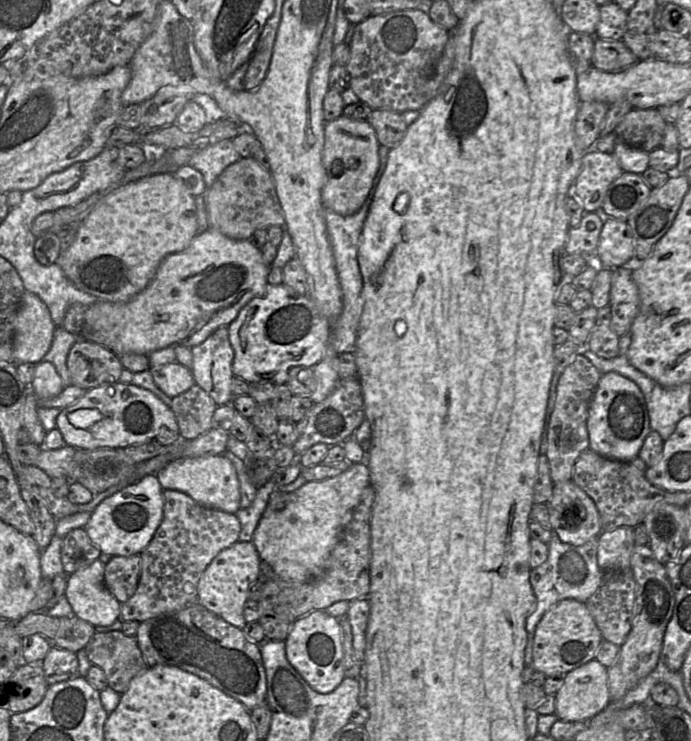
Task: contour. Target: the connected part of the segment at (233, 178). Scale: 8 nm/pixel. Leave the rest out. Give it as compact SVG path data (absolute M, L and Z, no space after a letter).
M253 157L229 165L203 195L209 228L234 240L249 240L253 233L271 226L285 228L285 215L276 194L273 177Z

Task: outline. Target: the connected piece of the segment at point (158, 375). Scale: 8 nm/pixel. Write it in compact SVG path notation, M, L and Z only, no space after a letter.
M177 362L150 367L149 372L157 387L170 398L195 385L191 370Z

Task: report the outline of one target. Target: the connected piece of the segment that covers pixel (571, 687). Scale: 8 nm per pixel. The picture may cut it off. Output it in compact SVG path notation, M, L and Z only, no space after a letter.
M597 660L589 662L569 671L563 678L561 688L554 694L554 714L559 720L567 722L587 721L602 711L609 703L607 668Z

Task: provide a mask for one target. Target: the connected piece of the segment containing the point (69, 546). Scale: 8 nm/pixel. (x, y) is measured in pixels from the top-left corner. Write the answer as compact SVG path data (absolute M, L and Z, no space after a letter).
M84 528L73 529L62 539L61 561L67 575L90 565L100 555L101 551L91 542Z

